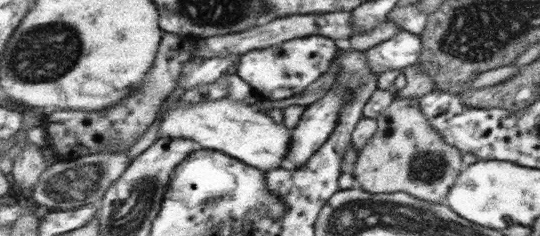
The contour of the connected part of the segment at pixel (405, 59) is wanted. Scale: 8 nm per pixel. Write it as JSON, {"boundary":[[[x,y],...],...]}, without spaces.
{"boundary":[[[403,30],[364,53],[369,67],[379,79],[379,76],[388,70],[400,70],[416,62],[420,63],[423,56],[423,37]]]}

